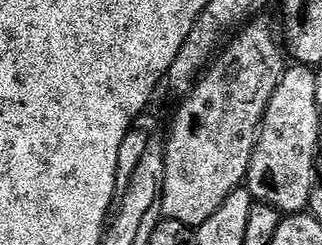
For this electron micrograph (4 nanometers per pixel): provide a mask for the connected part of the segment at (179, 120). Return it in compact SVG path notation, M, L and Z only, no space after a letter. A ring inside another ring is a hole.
M266 17L253 18L239 28L208 64L192 90L179 100L180 108L168 131L168 143L163 144L166 177L160 210L169 219L189 225L204 223L206 217L214 217L218 205L222 205L222 201L226 201L226 197L230 197L230 193L234 193L248 178L266 105L270 105L270 97L274 97L274 89L278 89L278 81L282 81L286 70L286 51L278 38L277 28L275 31L271 21L262 18Z

